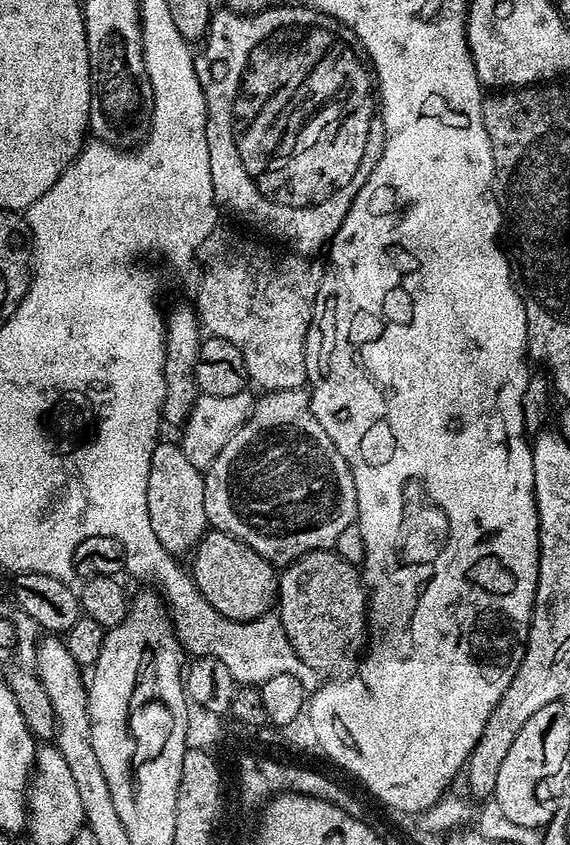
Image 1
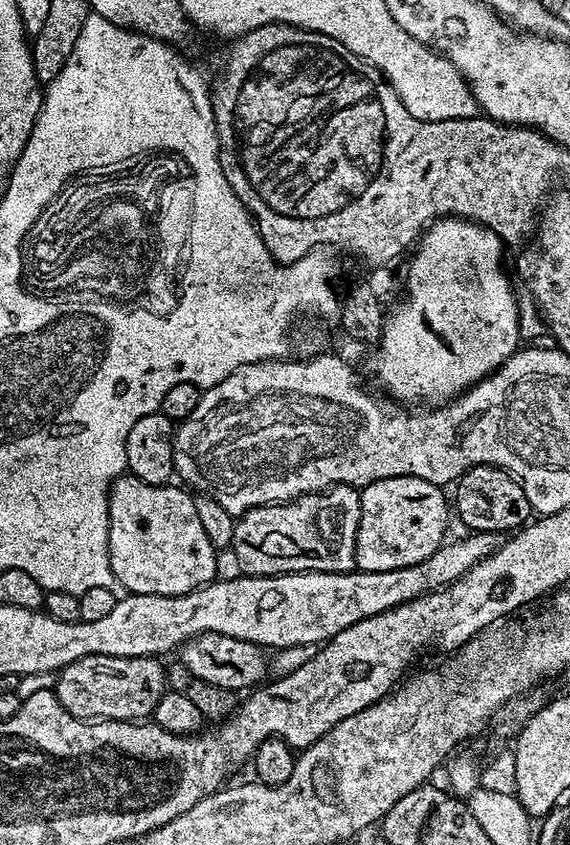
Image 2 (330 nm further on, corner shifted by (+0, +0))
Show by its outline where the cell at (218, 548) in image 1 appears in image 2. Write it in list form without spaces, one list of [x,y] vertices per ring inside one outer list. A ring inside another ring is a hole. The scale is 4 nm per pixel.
[[[125,474],[112,481],[112,488],[108,492],[108,557],[110,558],[110,566],[114,570],[114,578],[118,578],[118,582],[122,582],[122,586],[126,586],[128,593],[133,596],[138,594],[181,596],[187,592],[193,592],[195,588],[203,588],[204,585],[217,579],[216,556],[218,556],[218,550],[212,545],[210,538],[206,538],[206,530],[202,530],[202,522],[198,518],[196,501],[191,495],[187,496],[189,493],[183,487],[180,487],[181,489],[172,487],[168,484],[147,484],[136,476]]]

